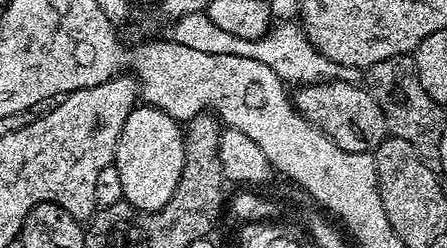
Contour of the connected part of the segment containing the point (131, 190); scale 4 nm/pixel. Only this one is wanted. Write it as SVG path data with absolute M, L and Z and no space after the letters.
M148 106L133 107L131 114L127 114L127 122L123 122L113 155L113 164L119 170L123 185L124 203L140 212L154 212L167 206L183 170L184 145L182 125L171 118L171 114L163 114L163 110Z

